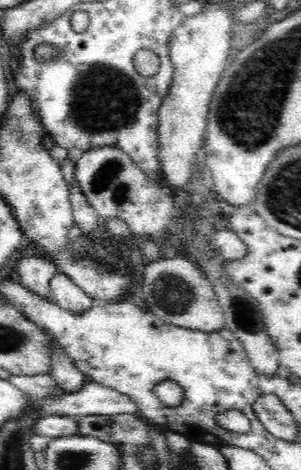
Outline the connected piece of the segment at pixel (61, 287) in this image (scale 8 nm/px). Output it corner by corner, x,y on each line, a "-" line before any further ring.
54,274
49,284
51,299
62,309
72,312
72,314
81,314
97,304
67,274

